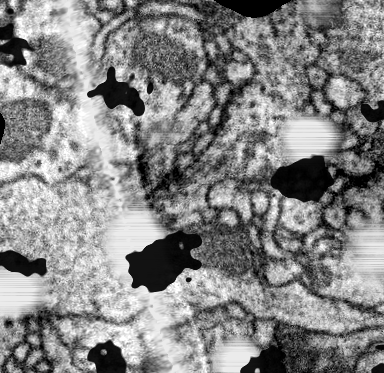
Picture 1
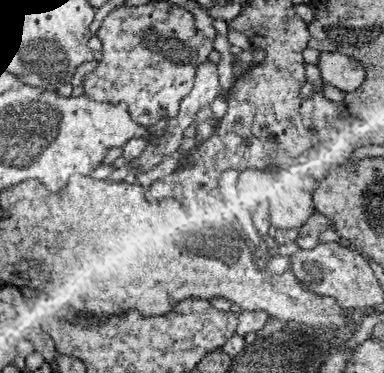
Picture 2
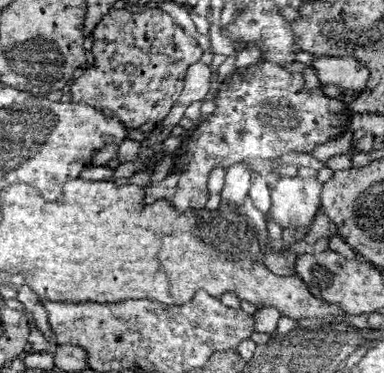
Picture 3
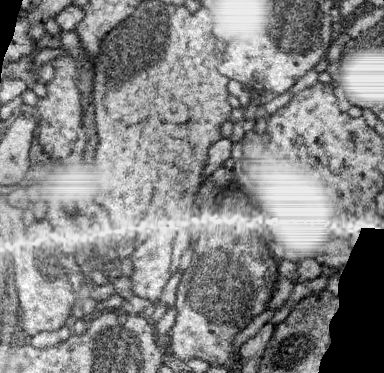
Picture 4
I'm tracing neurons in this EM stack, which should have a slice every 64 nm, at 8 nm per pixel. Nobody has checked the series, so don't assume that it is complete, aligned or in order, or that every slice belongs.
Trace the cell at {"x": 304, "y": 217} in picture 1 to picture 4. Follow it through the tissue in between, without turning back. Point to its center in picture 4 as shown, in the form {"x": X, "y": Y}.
{"x": 151, "y": 259}

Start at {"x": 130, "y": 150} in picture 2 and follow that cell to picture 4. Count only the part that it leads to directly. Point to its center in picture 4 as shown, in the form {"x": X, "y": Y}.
{"x": 253, "y": 147}

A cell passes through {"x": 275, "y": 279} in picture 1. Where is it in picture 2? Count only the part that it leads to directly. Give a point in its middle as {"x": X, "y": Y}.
{"x": 275, "y": 267}

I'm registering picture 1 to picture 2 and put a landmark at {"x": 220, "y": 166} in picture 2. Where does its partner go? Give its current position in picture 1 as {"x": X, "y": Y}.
{"x": 211, "y": 180}

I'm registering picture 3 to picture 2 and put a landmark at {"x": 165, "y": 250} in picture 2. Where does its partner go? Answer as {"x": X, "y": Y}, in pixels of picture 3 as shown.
{"x": 174, "y": 250}

